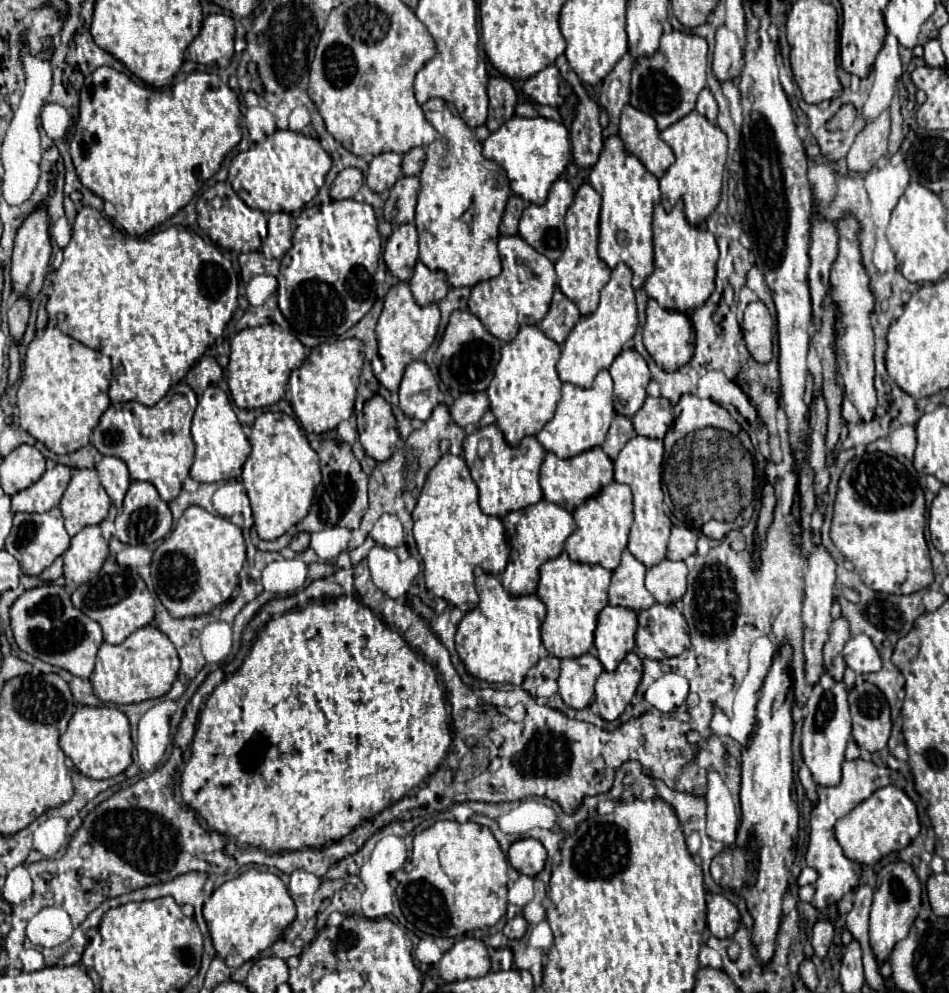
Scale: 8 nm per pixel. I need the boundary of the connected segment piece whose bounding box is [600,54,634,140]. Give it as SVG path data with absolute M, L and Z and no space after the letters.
M626 54L602 82L600 106L610 116L610 124L602 130L604 140L618 134L620 112L630 100L630 72L632 72L632 66L634 66L634 60L632 60L630 54Z

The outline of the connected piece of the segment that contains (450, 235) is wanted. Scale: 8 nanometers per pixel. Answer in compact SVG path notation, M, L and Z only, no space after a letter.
M440 98L428 100L424 106L426 120L438 132L438 138L426 146L426 162L420 174L420 192L416 204L416 228L420 242L420 260L430 270L442 270L446 280L454 288L472 288L478 282L496 278L502 270L496 242L478 246L472 240L472 230L462 222L462 214L472 204L472 194L476 188L484 186L488 178L500 172L500 178L506 178L504 170L482 156L482 144L476 140L474 130L464 124L454 104L448 104Z

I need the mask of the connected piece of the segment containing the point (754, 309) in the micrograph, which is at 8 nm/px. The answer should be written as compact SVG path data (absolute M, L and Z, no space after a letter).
M756 300L746 306L740 328L752 358L766 364L772 358L772 318L764 302Z

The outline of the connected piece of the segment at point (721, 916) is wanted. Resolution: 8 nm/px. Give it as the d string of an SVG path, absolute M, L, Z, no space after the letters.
M714 894L708 902L708 930L716 938L732 938L736 928L740 926L740 912L738 908L724 898L722 894Z

